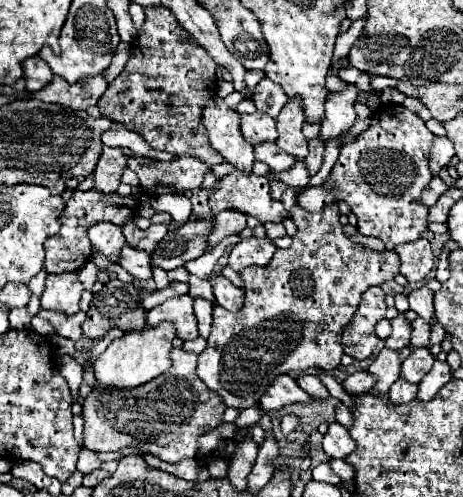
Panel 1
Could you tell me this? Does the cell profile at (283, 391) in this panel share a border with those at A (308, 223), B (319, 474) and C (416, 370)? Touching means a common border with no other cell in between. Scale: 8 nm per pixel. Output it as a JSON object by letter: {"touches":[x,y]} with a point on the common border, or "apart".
{"A":{"touches":[268,385]},"B":"apart","C":"apart"}

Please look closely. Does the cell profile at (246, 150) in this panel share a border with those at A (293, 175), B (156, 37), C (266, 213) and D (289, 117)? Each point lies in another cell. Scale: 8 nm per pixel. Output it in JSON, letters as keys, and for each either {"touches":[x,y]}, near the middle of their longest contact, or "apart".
{"A":"apart","B":{"touches":[207,134]},"C":{"touches":[242,171]},"D":"apart"}

